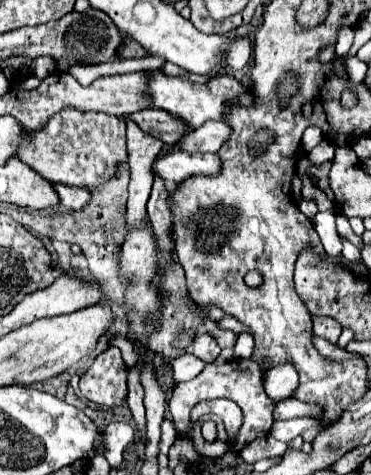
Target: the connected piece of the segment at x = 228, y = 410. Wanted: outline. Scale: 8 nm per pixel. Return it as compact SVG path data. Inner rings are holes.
M210 400L210 402L196 404L194 410L192 410L192 420L198 420L204 414L218 414L224 420L226 430L230 434L234 434L234 430L240 428L240 422L242 422L240 408L234 402L228 402L228 400Z

